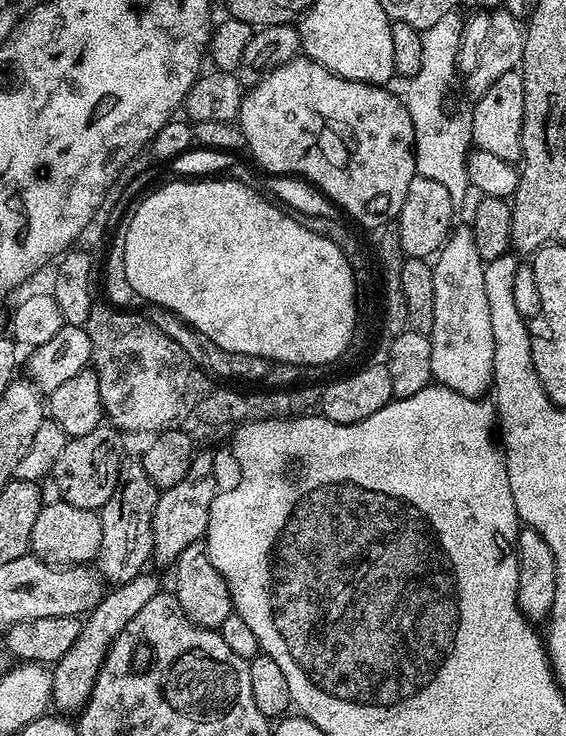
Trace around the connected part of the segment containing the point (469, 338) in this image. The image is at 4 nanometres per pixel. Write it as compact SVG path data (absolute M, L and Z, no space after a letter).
M457 227L449 235L443 248L440 249L432 264L432 273L434 274L434 326L430 333L432 349L430 350L430 366L432 367L433 381L441 388L449 388L463 396L480 398L485 395L484 391L492 388L492 367L494 366L494 329L490 326L490 302L486 302L486 282L484 281L484 265L486 261L478 254L478 246L474 244L474 234L471 227Z

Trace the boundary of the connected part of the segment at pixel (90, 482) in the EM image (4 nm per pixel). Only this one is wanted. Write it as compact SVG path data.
M101 426L90 430L90 434L69 438L66 450L58 454L58 462L50 473L61 490L61 499L70 506L93 510L99 510L106 502L110 502L122 479L122 461L125 459L123 439L125 437L112 426Z

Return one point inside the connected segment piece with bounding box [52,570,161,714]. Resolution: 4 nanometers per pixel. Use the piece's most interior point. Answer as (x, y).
(73, 676)

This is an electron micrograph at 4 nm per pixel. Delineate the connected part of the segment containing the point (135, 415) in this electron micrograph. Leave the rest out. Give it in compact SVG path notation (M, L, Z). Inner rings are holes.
M93 303L90 318L84 327L90 334L92 364L98 374L98 390L102 394L105 417L121 433L152 432L159 434L179 429L183 420L187 421L198 402L206 398L214 388L209 373L174 338L170 338L147 315L136 312L123 312L111 303Z

